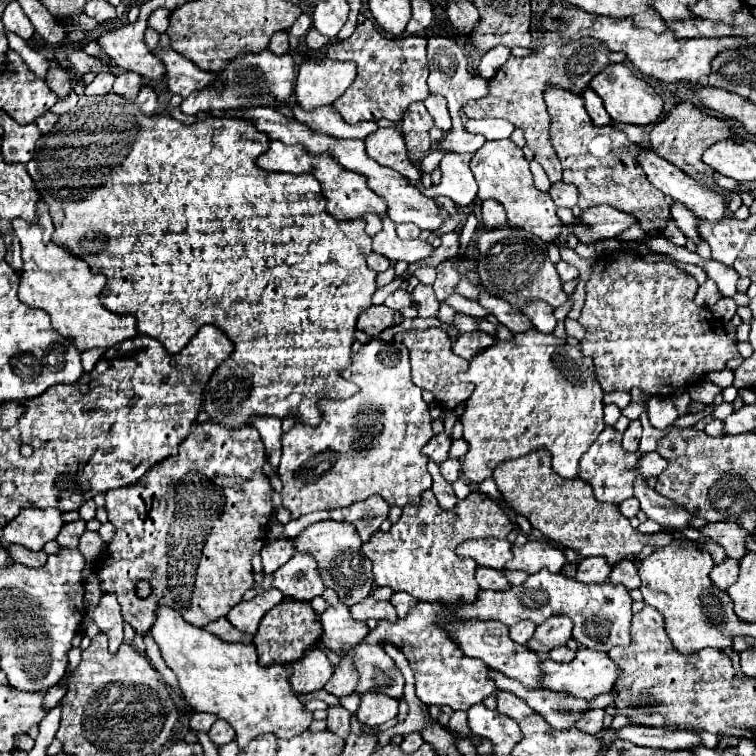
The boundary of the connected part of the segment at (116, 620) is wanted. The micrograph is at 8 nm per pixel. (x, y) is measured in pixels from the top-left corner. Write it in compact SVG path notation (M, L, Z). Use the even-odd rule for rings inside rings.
M102 594L96 610L92 612L92 620L96 622L96 626L108 634L110 638L110 652L114 654L118 650L118 646L124 640L122 634L122 614L120 614L120 604L116 600L116 594Z

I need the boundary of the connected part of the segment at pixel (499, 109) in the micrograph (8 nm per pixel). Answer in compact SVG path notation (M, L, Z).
M546 32L546 38L538 50L534 50L526 58L510 58L490 80L490 92L484 98L466 102L462 112L468 118L506 118L516 128L522 128L526 144L534 152L534 160L546 170L550 182L558 182L562 180L562 168L558 156L554 154L554 148L550 146L551 120L544 104L544 86L554 84L580 94L590 84L590 80L600 70L604 70L604 66L624 60L626 54L606 50L602 42L594 42L594 38L580 38L564 44L558 42L558 34Z

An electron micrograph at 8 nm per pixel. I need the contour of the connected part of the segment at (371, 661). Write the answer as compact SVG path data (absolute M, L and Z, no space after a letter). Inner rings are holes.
M356 644L356 646L344 646L342 652L352 656L356 670L360 674L356 692L374 690L374 692L392 696L396 700L402 698L404 676L396 666L396 662L384 652L382 646Z

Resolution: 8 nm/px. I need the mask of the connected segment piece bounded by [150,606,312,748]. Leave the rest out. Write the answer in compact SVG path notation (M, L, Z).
M158 606L150 632L160 646L162 658L176 674L186 702L196 712L218 714L218 718L230 722L236 730L240 748L246 748L250 740L268 732L288 740L302 734L310 726L312 712L306 712L298 702L288 684L284 666L260 666L252 644L224 642L208 630L190 626L182 614L170 610L168 606Z

